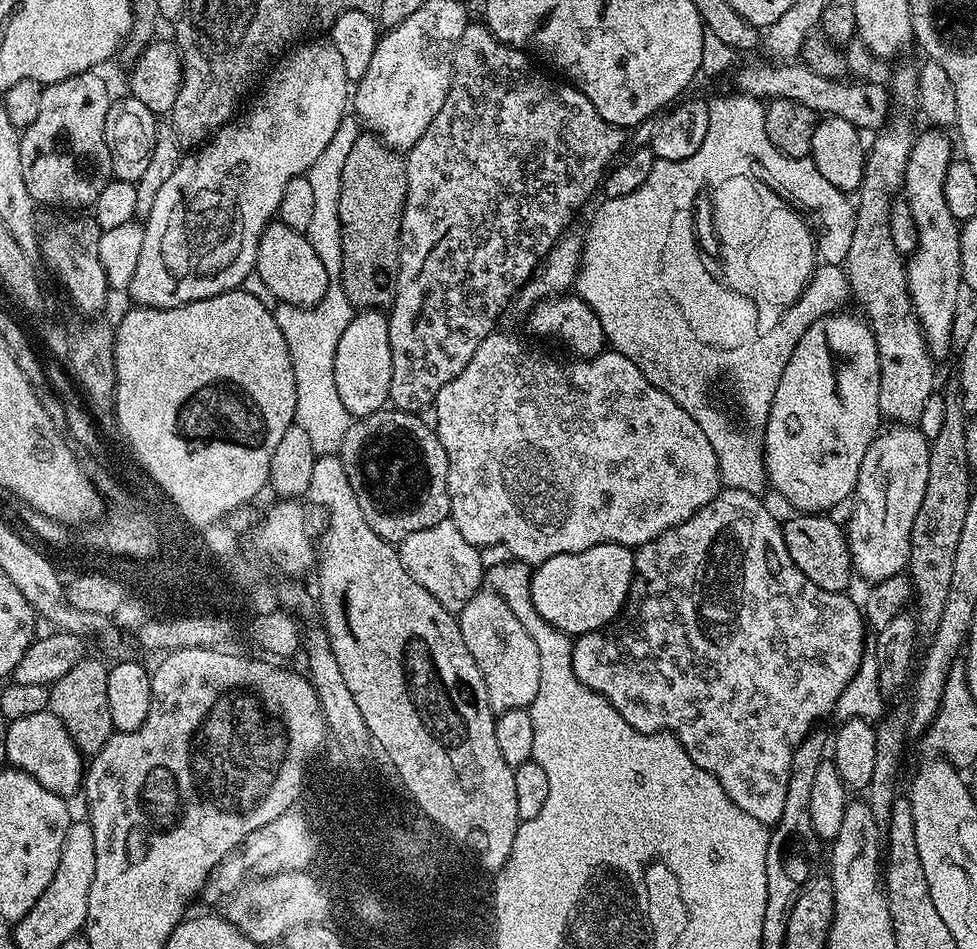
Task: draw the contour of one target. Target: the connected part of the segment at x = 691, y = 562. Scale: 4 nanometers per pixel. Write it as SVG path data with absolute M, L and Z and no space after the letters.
M731 486L721 487L719 494L702 510L698 510L686 522L676 528L667 528L661 536L641 544L634 552L634 574L628 591L628 599L620 610L620 615L596 632L587 632L575 637L572 645L572 669L574 674L590 690L604 696L639 732L670 732L676 737L686 754L702 770L706 770L722 786L722 790L738 806L746 810L750 818L758 818L766 826L774 825L782 818L782 806L786 802L786 782L794 750L817 727L823 716L831 717L836 710L839 695L846 690L847 684L854 678L864 656L864 632L866 621L859 603L851 600L848 592L831 592L814 586L790 558L786 550L784 529L781 521L772 517L770 509L759 496L746 490Z

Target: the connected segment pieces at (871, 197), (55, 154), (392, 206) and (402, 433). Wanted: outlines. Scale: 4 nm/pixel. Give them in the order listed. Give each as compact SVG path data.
M895 120L875 133L876 141L864 157L864 176L854 200L854 234L844 259L844 275L848 278L851 299L860 303L859 311L872 327L878 348L878 406L881 417L888 422L916 426L922 418L922 406L926 406L934 394L935 388L932 387L936 384L937 365L928 352L912 308L905 257L894 246L894 238L890 234L892 201L904 187L906 162L914 139L911 126L904 120Z
M99 71L83 72L77 76L71 76L65 80L56 78L51 81L52 84L45 87L42 91L42 102L38 102L38 118L30 122L30 126L23 129L20 133L20 153L22 154L22 178L26 181L26 190L30 190L30 198L35 200L37 205L51 206L56 210L84 210L87 206L95 205L98 194L106 187L109 180L113 179L112 159L108 149L108 140L104 136L104 127L106 126L106 110L112 105L113 97L108 96L108 84L100 77Z
M362 134L350 146L346 166L342 166L342 190L338 194L338 218L342 234L342 270L340 285L356 310L384 310L396 296L400 261L400 223L408 189L408 166L399 151L387 148L379 136Z
M381 410L353 419L350 430L346 430L346 438L340 443L339 457L342 466L346 470L346 478L350 478L350 486L354 486L354 494L358 497L358 506L362 506L362 514L366 514L366 522L370 522L370 530L389 542L405 540L410 534L418 534L418 530L430 530L430 526L438 526L438 522L449 519L450 516L450 494L448 493L448 459L442 442L436 436L436 429L431 423L428 424L419 415L399 410Z

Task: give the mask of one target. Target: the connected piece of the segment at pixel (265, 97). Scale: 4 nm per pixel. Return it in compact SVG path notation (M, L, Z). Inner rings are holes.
M312 38L295 45L267 73L263 84L256 105L244 117L225 124L210 142L185 155L178 170L158 190L158 198L154 198L154 206L143 221L142 254L127 291L137 305L177 308L239 289L243 285L240 283L253 275L260 235L280 211L286 182L307 174L314 166L322 150L330 146L330 138L334 138L334 130L338 130L350 104L350 81L338 50L328 38Z

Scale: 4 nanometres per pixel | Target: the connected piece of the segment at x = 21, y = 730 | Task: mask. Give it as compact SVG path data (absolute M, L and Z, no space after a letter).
M47 710L30 714L30 718L18 718L9 723L6 730L7 763L20 772L30 774L46 790L65 798L81 791L86 771L85 757L70 738L66 726L54 713Z

